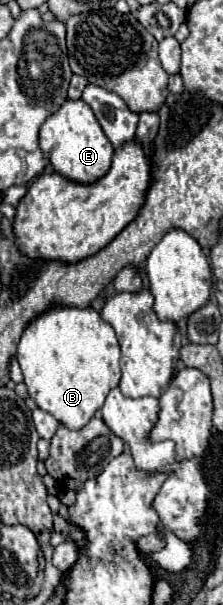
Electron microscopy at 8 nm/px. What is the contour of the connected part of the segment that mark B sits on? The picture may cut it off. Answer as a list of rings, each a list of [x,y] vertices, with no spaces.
[[[53,305],[27,323],[17,345],[17,361],[31,399],[69,429],[81,429],[89,423],[107,393],[119,385],[119,357],[113,327],[93,307]]]

